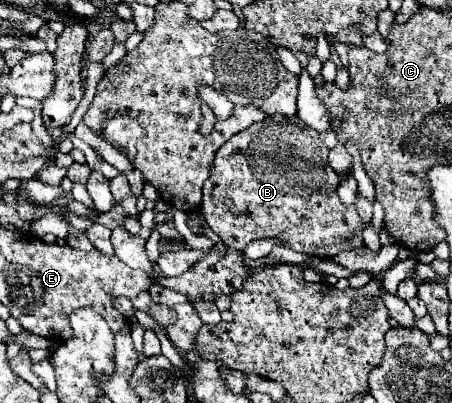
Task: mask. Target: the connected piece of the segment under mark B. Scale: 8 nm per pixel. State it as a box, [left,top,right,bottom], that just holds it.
[200,114,364,258]

